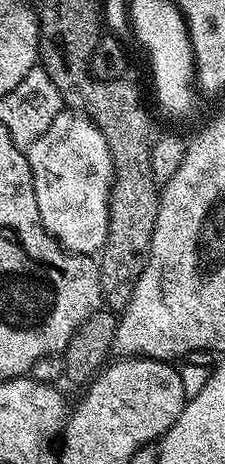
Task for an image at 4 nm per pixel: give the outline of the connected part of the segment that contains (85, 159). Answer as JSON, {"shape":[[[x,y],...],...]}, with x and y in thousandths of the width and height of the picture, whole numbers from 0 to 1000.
{"shape":[[[267,239],[222,278],[116,321],[116,332],[151,381],[178,483],[289,541],[422,552],[480,509],[480,427],[507,373],[489,317],[436,269],[351,239]]]}

